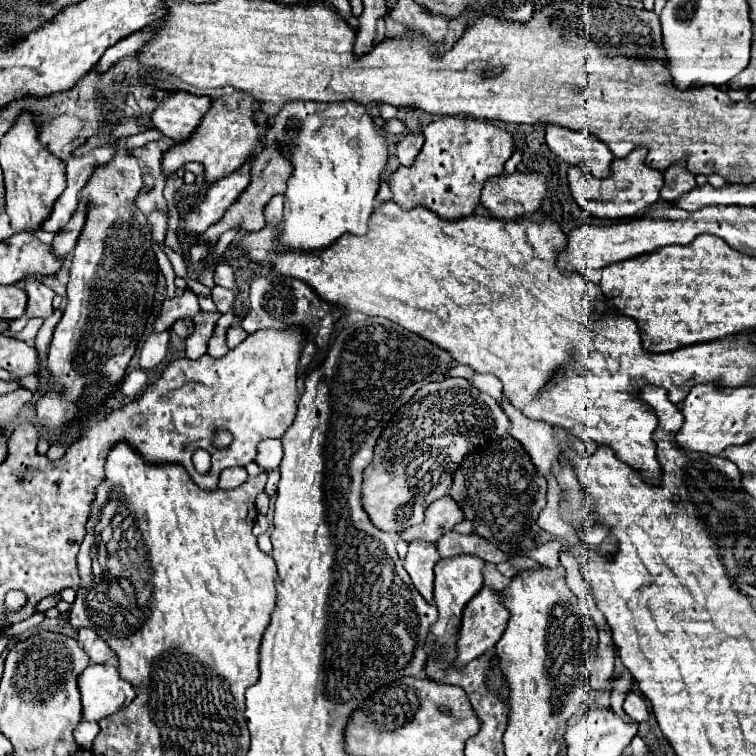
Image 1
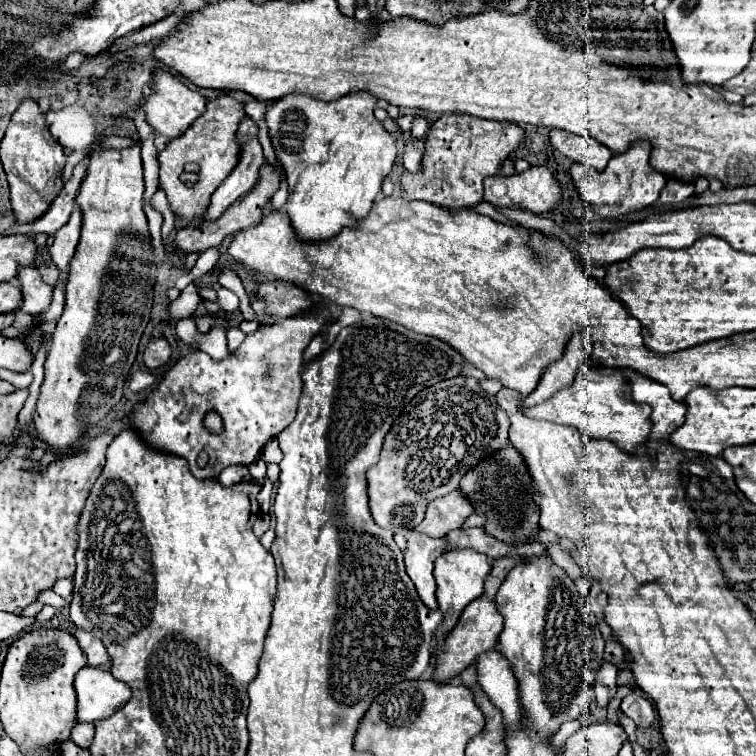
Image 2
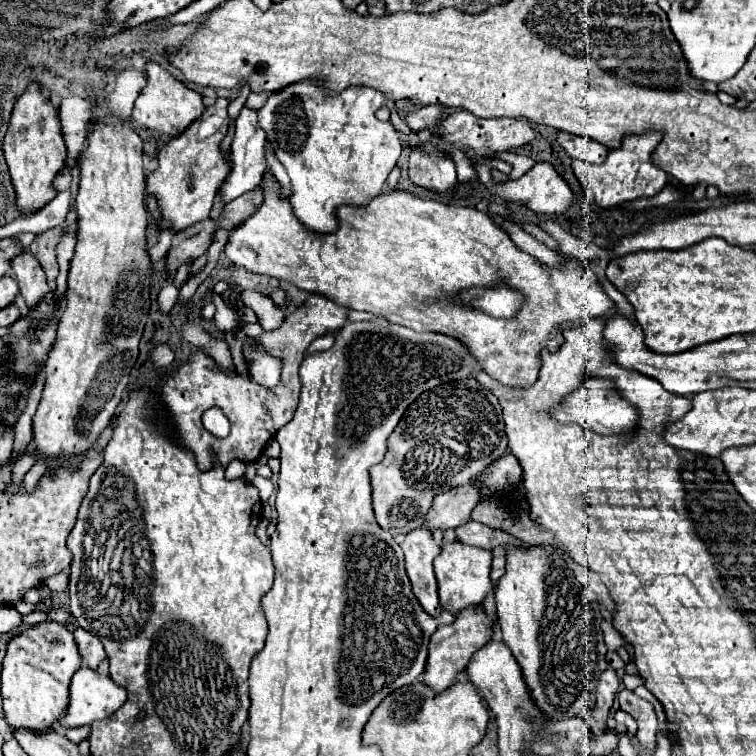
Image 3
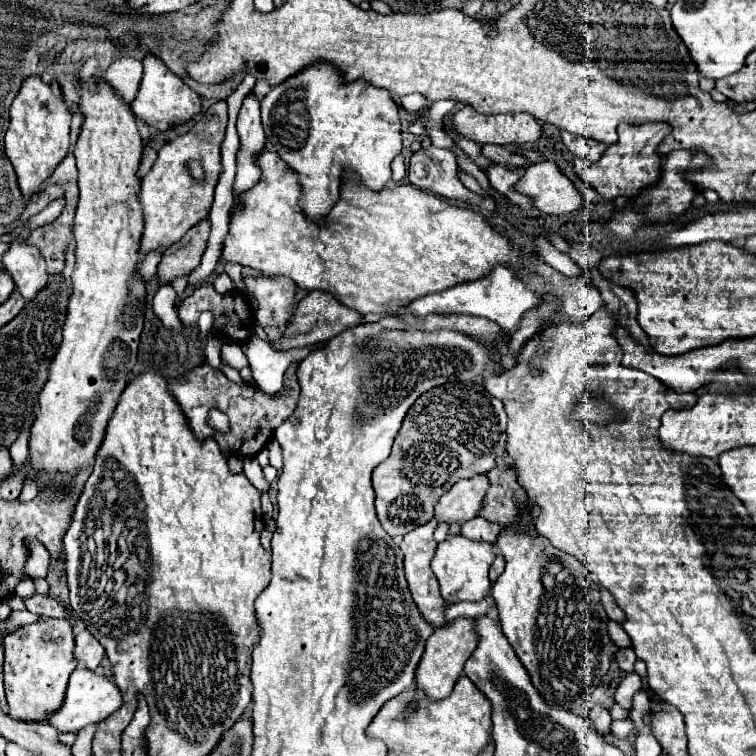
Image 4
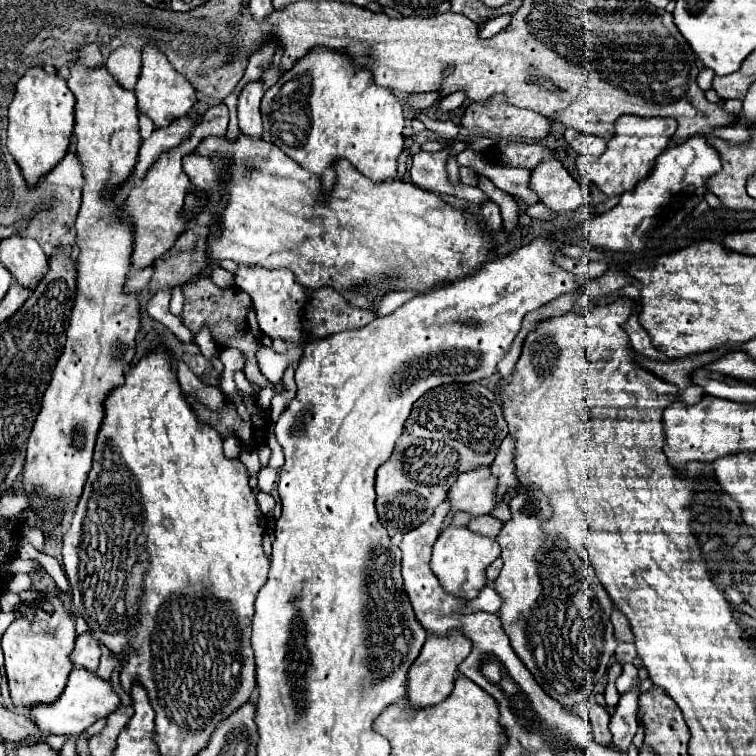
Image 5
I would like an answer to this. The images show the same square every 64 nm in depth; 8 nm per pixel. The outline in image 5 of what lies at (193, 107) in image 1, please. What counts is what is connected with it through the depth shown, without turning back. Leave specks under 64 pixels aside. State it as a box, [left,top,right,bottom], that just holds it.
[134,46,196,128]

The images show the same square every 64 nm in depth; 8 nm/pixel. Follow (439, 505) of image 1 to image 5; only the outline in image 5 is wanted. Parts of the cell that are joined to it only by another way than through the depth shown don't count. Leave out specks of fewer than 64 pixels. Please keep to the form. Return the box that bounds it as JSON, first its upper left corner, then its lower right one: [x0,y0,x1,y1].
[448,466,498,516]

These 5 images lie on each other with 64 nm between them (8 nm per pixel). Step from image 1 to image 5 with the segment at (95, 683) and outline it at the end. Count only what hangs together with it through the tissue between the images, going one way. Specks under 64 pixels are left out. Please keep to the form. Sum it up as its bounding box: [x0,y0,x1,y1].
[28,666,120,736]

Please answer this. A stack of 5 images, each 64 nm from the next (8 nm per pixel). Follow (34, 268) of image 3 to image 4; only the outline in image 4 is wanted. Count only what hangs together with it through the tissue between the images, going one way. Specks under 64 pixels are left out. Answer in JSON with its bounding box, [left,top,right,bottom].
[2,242,48,300]

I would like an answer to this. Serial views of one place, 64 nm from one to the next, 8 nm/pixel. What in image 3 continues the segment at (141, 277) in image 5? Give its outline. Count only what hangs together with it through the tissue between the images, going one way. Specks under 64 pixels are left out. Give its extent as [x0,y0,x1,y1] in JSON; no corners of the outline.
[148,230,172,266]

